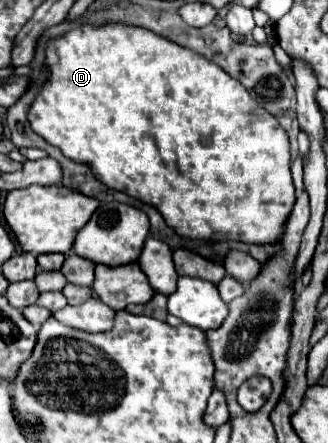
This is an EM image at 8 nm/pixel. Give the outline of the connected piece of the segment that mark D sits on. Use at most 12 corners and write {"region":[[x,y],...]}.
{"region":[[145,28],[49,42],[35,134],[181,238],[279,244],[289,138]]}

